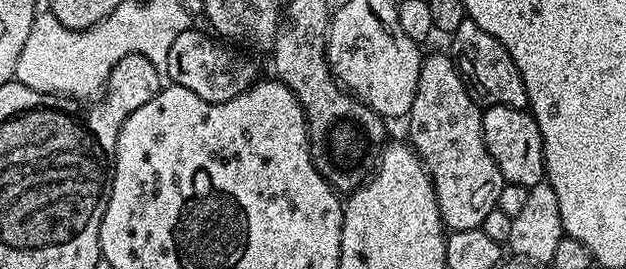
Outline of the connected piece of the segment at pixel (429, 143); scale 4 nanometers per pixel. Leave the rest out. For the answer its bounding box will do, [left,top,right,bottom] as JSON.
[408,52,504,232]

